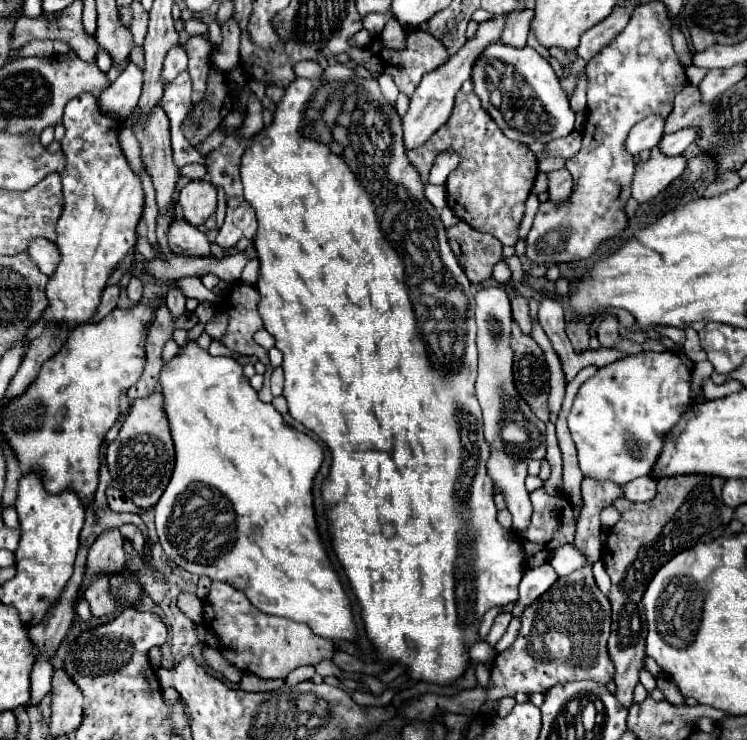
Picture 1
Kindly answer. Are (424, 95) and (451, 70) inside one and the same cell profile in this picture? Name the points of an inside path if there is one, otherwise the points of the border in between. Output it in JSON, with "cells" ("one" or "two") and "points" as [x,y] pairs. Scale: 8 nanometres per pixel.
{"cells":"one","points":[[434,79]]}

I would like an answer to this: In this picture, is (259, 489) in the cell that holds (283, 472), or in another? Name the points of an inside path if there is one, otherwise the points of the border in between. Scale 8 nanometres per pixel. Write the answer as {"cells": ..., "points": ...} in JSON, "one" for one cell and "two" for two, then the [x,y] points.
{"cells":"one","points":[[275,487]]}

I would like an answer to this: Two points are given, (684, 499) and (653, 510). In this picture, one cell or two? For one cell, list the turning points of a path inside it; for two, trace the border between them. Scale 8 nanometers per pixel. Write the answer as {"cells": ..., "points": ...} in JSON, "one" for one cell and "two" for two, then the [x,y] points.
{"cells":"one","points":[[669,506]]}

